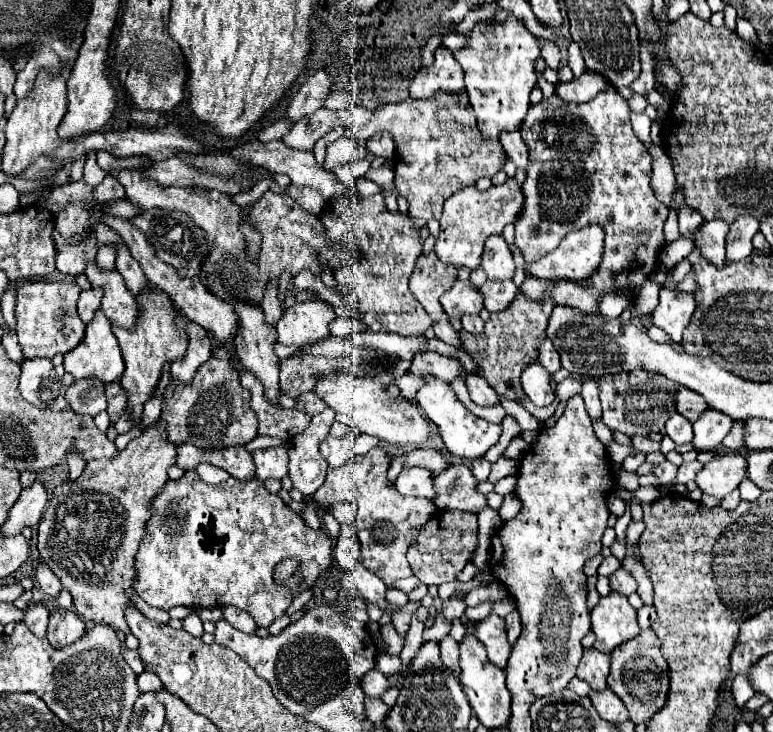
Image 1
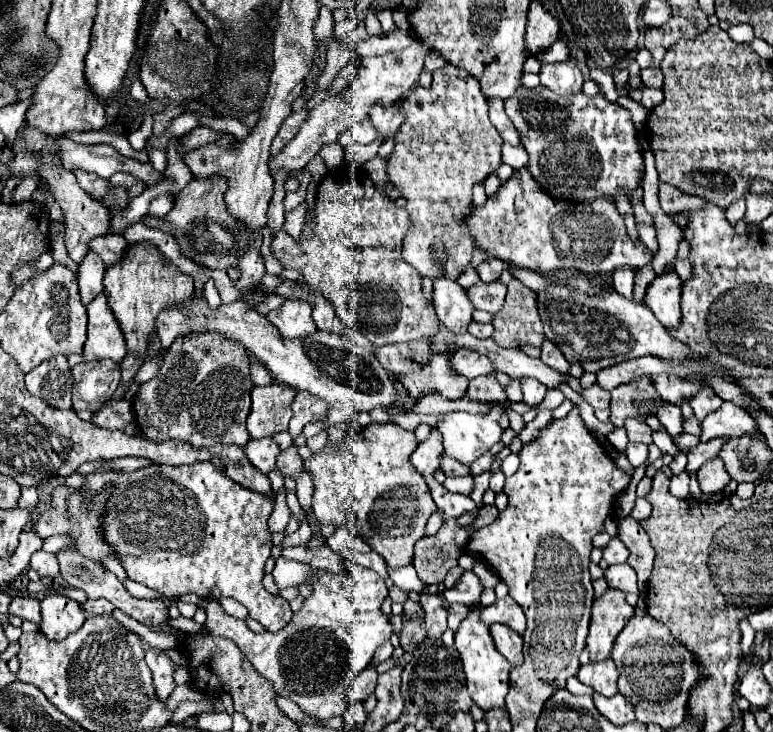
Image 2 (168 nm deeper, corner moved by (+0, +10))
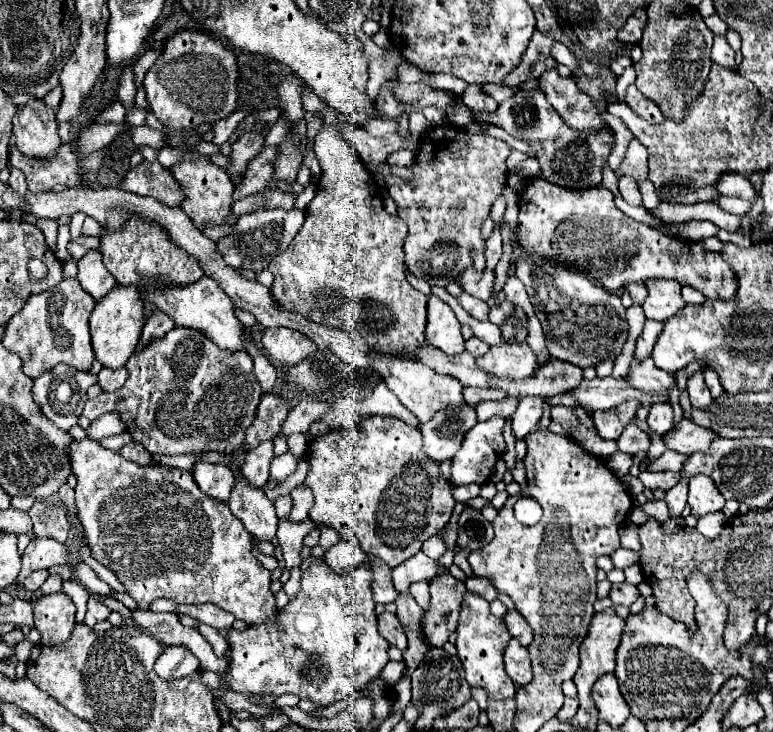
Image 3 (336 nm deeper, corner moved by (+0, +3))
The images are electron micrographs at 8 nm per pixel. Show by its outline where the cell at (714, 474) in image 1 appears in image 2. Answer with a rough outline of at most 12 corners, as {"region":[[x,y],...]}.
{"region":[[715,457],[697,471],[703,493],[717,493],[731,481],[725,463]]}

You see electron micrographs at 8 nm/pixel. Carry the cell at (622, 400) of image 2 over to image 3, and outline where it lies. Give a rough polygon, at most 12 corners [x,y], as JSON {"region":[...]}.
{"region":[[635,400],[593,414],[605,440],[617,440],[635,418]]}

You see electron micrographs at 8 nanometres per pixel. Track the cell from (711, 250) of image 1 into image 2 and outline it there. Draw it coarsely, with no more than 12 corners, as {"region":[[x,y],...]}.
{"region":[[745,201],[733,203],[725,209],[725,217],[731,225],[743,217]]}

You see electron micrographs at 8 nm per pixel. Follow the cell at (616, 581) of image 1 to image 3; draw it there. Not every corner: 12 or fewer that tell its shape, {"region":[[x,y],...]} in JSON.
{"region":[[629,582],[615,584],[609,598],[613,604],[631,606],[639,590]]}

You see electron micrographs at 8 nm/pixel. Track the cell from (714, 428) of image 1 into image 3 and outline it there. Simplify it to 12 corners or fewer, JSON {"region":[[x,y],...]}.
{"region":[[703,372],[687,380],[691,404],[709,408],[711,392],[703,380]]}

